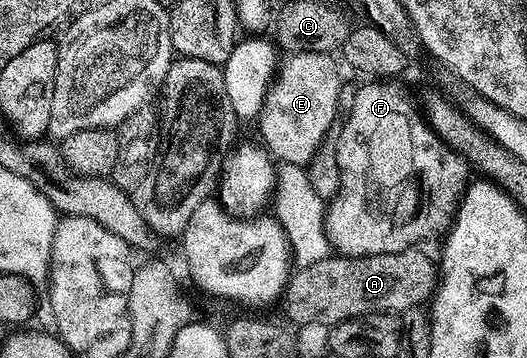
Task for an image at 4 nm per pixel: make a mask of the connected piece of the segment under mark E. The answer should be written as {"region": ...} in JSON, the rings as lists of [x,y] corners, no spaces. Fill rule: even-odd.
{"region":[[[294,52],[289,59],[284,67],[282,64],[260,110],[260,140],[274,160],[305,167],[319,151],[324,137],[330,134],[334,119],[338,118],[344,80],[340,62],[330,52]]]}

